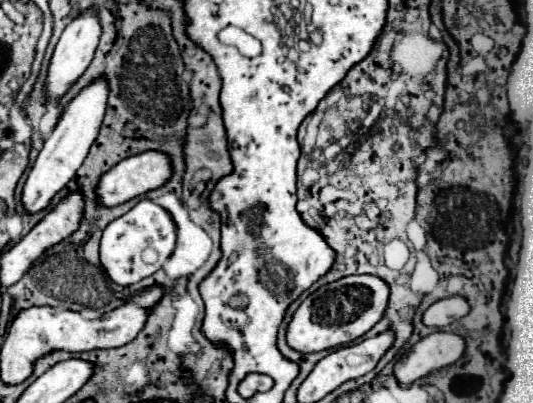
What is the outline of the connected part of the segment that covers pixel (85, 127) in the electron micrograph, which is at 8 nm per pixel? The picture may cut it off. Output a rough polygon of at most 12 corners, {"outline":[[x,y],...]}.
{"outline":[[109,78],[69,102],[23,186],[43,210],[83,164],[107,110]]}

